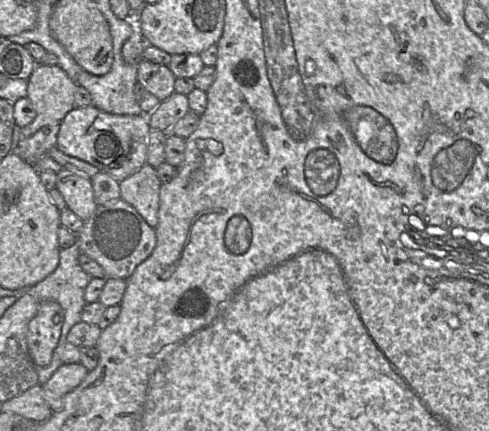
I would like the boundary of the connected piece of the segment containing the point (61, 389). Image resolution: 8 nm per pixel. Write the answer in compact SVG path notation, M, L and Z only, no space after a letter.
M81 363L62 364L42 385L44 398L52 413L62 408L65 395L78 387L88 372Z

